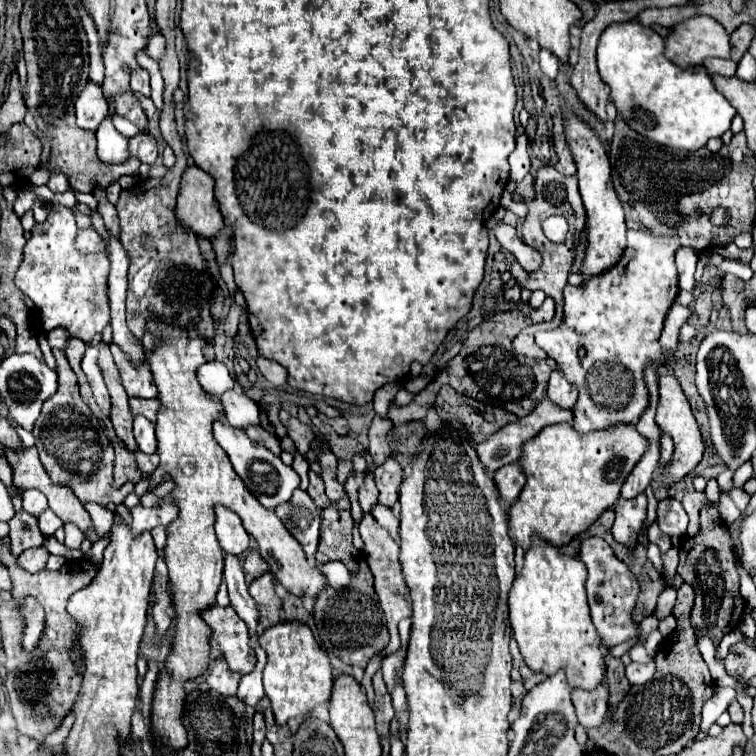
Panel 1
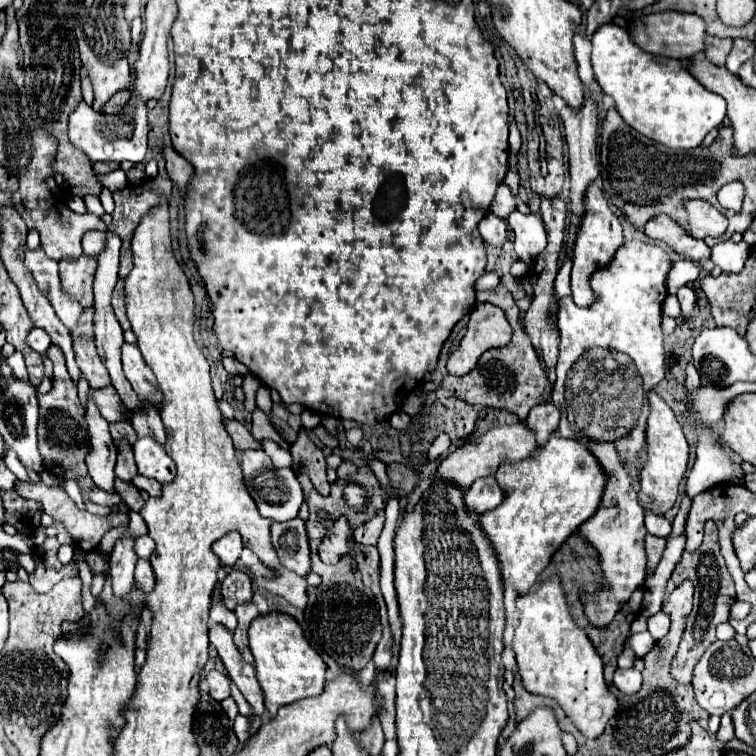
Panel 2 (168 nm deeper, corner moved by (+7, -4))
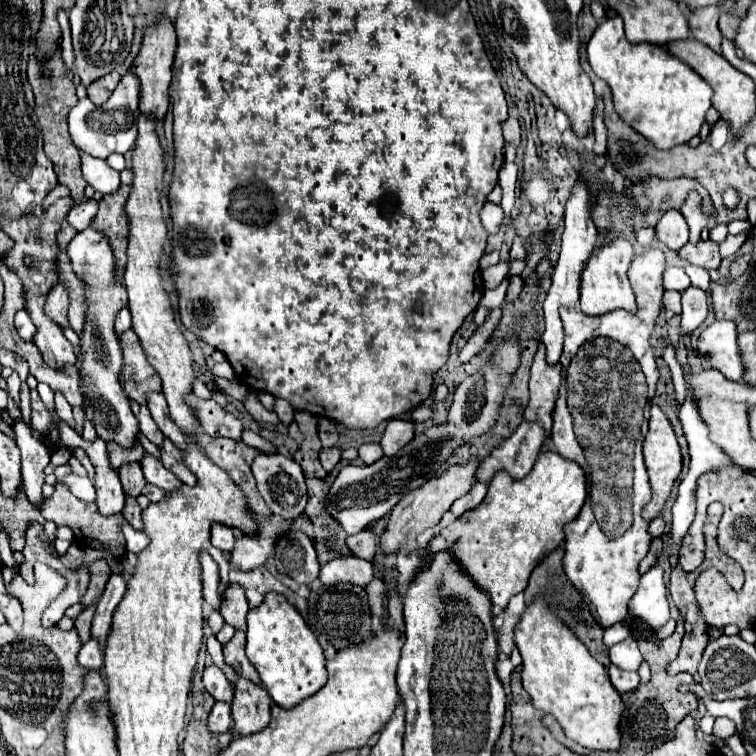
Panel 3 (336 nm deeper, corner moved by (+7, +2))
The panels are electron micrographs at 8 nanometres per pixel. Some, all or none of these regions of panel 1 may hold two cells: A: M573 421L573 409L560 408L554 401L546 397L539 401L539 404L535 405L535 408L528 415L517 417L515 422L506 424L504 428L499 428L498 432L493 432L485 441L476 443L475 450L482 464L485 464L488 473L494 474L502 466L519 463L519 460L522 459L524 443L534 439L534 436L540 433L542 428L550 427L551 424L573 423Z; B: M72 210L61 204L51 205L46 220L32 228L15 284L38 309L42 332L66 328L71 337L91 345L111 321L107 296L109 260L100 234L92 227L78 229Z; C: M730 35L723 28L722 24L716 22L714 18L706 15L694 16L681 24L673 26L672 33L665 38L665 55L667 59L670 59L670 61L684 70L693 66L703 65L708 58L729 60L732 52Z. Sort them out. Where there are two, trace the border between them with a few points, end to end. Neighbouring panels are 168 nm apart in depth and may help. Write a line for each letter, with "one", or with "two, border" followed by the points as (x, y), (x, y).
A: one
B: two, border (79, 229), (76, 233), (76, 248), (79, 251), (104, 251)
C: one

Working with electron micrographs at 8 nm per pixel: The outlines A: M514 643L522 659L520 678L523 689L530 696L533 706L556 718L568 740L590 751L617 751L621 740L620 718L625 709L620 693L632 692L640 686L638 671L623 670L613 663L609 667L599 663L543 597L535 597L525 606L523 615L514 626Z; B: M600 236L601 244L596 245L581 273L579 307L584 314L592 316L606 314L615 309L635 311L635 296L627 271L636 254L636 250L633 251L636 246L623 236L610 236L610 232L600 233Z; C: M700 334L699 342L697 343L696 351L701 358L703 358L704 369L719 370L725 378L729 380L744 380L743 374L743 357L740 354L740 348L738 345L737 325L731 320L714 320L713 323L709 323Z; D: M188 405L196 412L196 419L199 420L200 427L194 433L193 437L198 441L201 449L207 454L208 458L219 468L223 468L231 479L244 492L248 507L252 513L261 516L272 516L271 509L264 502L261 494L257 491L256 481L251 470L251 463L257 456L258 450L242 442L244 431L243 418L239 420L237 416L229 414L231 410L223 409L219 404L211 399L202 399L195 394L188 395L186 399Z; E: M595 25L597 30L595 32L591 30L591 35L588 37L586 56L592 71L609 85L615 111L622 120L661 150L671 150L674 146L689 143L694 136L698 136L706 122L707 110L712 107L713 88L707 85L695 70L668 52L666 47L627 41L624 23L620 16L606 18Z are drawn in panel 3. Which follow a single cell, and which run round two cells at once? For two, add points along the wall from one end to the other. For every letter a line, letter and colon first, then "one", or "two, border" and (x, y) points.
A: two, border (608, 667), (608, 677), (612, 686), (619, 693)
B: one
C: one
D: two, border (200, 426), (212, 436), (228, 437), (241, 441)
E: one

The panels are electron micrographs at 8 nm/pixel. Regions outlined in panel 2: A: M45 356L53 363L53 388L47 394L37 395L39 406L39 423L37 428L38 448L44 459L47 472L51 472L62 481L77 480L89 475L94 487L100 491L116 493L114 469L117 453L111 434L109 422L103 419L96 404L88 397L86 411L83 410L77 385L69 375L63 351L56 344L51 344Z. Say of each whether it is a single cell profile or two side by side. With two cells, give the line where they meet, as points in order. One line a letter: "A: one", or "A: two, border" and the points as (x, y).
A: two, border (86, 411), (84, 417), (87, 427), (88, 448), (83, 462), (86, 465), (88, 474)

